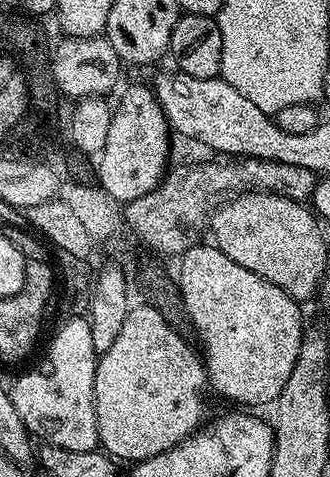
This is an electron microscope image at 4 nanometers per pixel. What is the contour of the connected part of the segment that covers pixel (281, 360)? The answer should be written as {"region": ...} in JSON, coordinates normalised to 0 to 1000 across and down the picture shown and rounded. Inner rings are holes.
{"region":[[[603,512],[570,520],[536,543],[539,574],[533,589],[552,614],[552,637],[576,677],[588,683],[597,715],[612,715],[606,742],[618,753],[624,790],[633,807],[661,826],[700,834],[709,843],[736,843],[745,851],[794,851],[827,845],[848,830],[861,805],[873,805],[873,786],[885,782],[885,763],[897,763],[897,746],[915,719],[915,648],[873,612],[836,604],[812,587],[776,579],[776,570],[752,570],[752,562],[727,562],[715,545],[691,545],[676,524],[658,514]]]}

